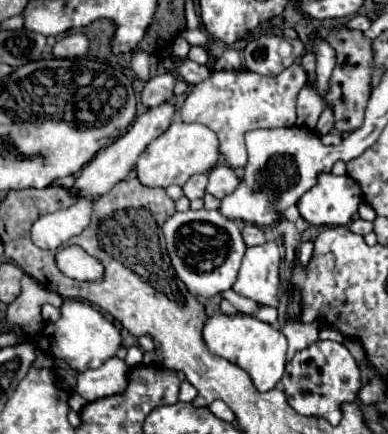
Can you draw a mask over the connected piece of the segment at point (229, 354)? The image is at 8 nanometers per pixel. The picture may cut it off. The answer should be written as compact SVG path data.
M242 312L212 314L204 322L202 338L212 354L222 356L228 362L244 368L260 392L272 390L284 374L284 366L286 366L286 338L284 338L284 334L250 314L242 314Z

